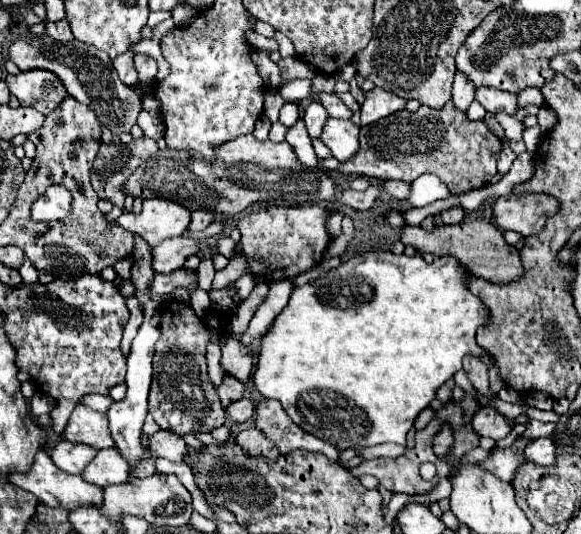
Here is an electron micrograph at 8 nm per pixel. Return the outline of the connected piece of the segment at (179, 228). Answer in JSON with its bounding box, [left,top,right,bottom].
[116,198,190,246]

